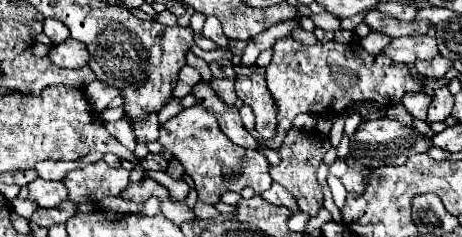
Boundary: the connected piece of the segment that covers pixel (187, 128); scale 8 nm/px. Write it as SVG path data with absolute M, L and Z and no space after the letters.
M191 106L181 110L175 118L161 124L159 144L173 152L173 156L183 164L185 172L195 180L195 188L199 194L199 202L211 206L219 202L221 194L227 190L241 192L245 186L251 186L255 192L263 192L271 188L269 162L259 150L247 150L243 146L233 144L219 128L215 116L201 106Z

